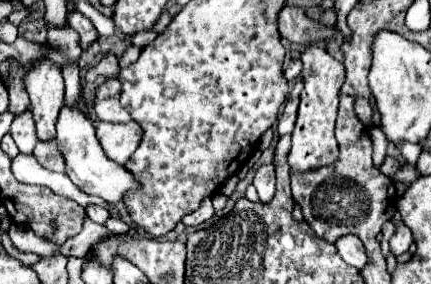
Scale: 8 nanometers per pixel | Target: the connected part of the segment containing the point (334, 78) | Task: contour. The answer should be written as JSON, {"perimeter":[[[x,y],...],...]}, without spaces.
{"perimeter":[[[311,44],[301,52],[303,60],[303,92],[297,114],[297,124],[291,134],[291,150],[287,154],[287,162],[293,170],[309,170],[335,162],[337,156],[337,140],[335,140],[335,118],[339,104],[339,90],[345,82],[345,68],[339,60],[335,60],[325,48]]]}

